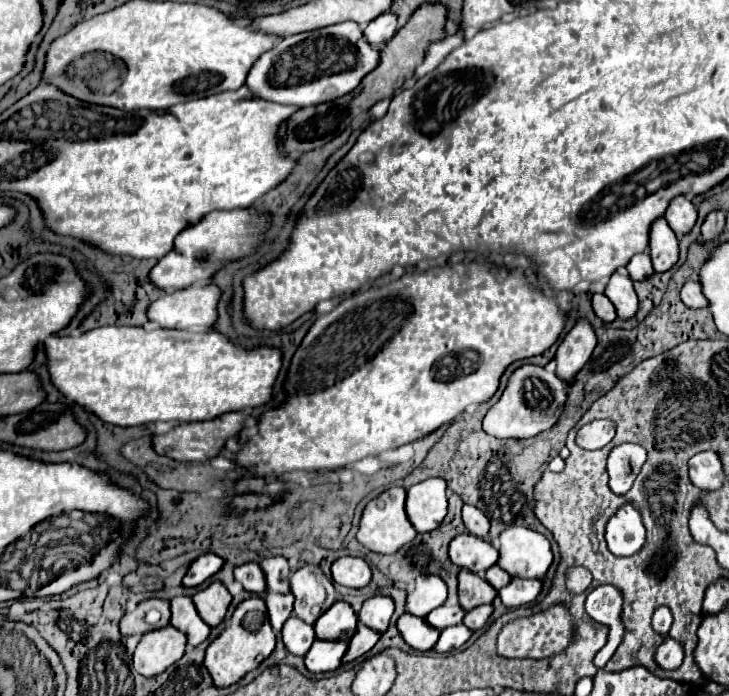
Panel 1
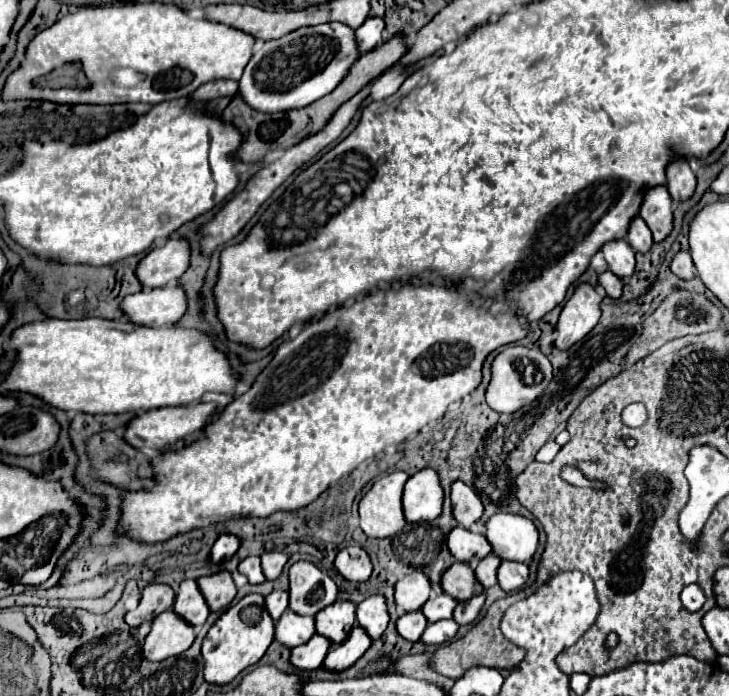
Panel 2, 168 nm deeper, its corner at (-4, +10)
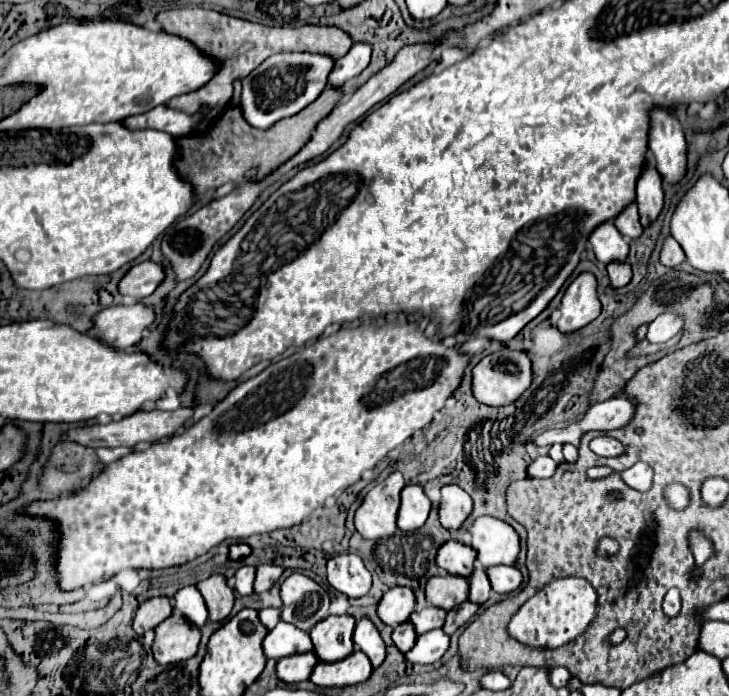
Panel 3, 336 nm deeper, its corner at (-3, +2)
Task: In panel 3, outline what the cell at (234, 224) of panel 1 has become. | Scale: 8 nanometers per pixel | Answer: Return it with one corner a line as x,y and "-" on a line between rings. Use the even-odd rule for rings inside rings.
140,262
134,264
118,282
118,290
122,296
132,296
132,298
144,298
150,296
156,286
162,282
164,270
156,262

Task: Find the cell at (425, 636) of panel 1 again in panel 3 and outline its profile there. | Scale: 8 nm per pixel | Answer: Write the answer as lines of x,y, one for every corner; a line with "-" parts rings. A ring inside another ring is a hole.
404,622
404,624
396,626
394,632
392,632
392,640
394,640
394,644
398,646
398,650
408,652
408,650
414,646
414,642
416,642
414,626
412,626
410,622

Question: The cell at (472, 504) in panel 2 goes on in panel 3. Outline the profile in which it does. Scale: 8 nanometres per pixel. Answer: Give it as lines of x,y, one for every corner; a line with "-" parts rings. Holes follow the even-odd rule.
444,486
440,500
440,524
458,530
472,512
472,498
460,486

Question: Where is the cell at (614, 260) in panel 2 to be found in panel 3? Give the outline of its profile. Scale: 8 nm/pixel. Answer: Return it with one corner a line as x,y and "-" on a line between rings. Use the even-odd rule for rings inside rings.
602,222
602,226
594,228
588,242
594,248
594,254
600,262
608,264
612,260
626,260
628,256
628,240
618,234
614,222

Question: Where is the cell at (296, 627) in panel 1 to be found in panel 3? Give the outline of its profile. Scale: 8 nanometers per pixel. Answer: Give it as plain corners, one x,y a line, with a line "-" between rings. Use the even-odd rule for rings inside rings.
278,622
278,626
266,634
262,646
264,646
266,658
280,660
280,658
286,658
292,654
310,652
312,640
310,640
308,632
298,630
296,626
286,624
286,622

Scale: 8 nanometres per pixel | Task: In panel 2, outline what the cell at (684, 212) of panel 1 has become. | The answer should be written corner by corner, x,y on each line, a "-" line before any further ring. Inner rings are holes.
677,160
667,166
667,190
675,202
689,200
695,194
695,174
689,168
689,162

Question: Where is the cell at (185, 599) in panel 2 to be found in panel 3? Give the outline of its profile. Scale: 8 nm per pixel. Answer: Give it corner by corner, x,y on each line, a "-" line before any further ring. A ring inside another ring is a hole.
186,586
186,588
178,590
174,596
174,608
178,608
192,624
196,624
200,628
204,626
204,622
208,618
204,598
196,586

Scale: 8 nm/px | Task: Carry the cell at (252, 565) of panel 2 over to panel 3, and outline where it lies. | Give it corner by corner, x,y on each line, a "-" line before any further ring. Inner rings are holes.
242,566
242,568
236,572
236,590
238,590
238,594
248,596
248,594
254,592
254,590
252,590
254,572
256,572
256,568
252,568
252,566

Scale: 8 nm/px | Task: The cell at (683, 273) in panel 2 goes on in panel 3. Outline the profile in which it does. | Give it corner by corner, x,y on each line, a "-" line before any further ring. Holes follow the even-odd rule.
668,236
668,238
664,238
664,242
662,242
662,252
660,252
660,262
664,264
664,266
668,266
668,268
674,268
674,266
678,266
680,262
684,262
686,258
684,258
684,250
680,250
680,244
672,238
672,236

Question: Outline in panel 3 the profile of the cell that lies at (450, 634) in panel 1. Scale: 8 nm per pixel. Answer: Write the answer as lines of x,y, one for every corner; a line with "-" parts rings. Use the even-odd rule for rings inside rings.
440,628
430,630
416,638
414,648
406,652
406,660
412,664
434,664
444,656
444,652
448,650
448,644
450,644
450,636
444,634
444,630

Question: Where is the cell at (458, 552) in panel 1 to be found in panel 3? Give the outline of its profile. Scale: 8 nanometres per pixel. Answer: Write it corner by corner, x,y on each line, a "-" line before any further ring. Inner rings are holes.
448,540
446,544
442,544
436,554
438,568
462,578
468,578
474,572
474,560
476,560
474,548
460,544
456,540

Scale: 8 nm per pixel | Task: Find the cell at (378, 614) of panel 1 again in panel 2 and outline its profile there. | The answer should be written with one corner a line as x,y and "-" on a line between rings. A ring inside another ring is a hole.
373,594
373,596
365,598
361,604
357,604
357,622
361,628
367,630
371,640
377,640
389,624
385,596

